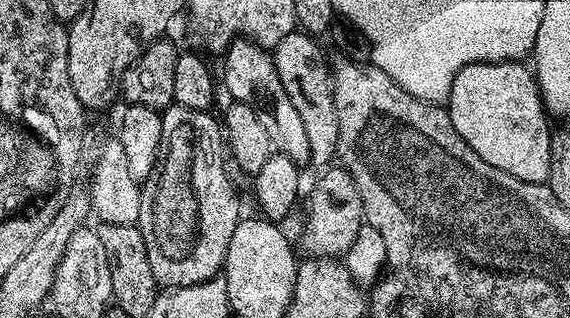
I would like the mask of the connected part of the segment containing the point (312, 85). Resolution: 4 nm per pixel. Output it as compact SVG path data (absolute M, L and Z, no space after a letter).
M294 31L291 35L279 39L279 43L271 50L271 56L275 63L275 71L279 75L279 83L283 83L287 99L291 99L295 111L299 111L303 128L307 130L309 161L325 167L337 156L338 127L333 106L331 65L327 57L325 61L320 47L313 41L316 40L310 34Z

